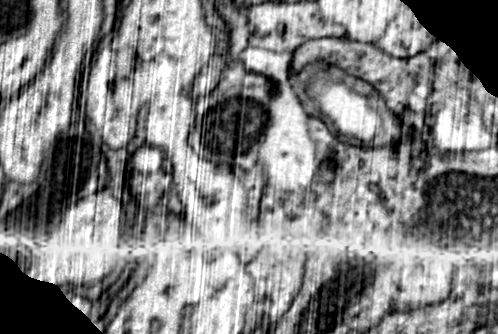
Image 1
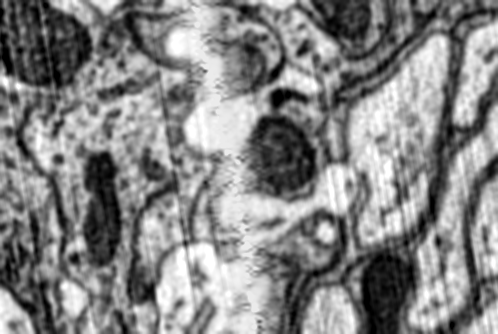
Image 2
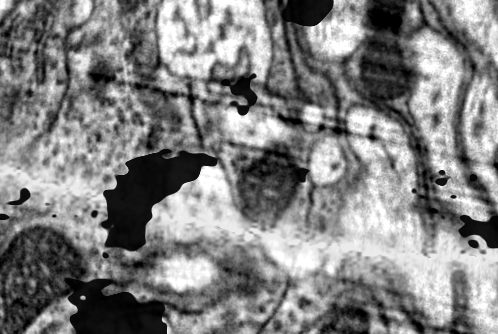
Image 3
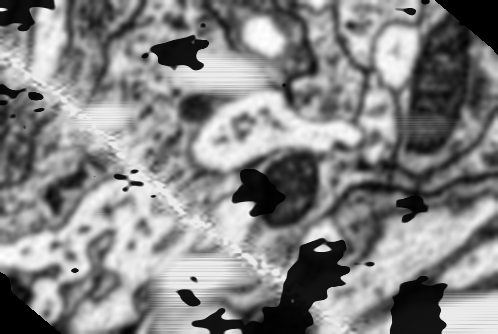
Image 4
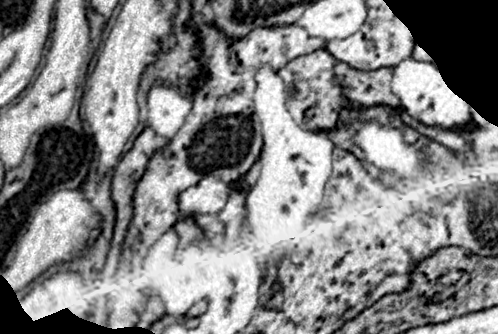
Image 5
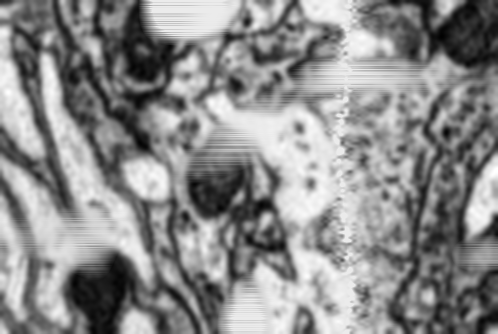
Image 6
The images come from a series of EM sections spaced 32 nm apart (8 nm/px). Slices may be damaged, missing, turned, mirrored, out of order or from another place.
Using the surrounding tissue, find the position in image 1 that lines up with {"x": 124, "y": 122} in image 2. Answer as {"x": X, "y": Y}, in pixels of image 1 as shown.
{"x": 357, "y": 219}

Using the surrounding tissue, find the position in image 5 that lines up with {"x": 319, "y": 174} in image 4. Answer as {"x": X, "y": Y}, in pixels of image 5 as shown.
{"x": 233, "y": 108}

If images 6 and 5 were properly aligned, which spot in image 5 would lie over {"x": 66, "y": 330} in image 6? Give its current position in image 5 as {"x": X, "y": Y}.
{"x": 5, "y": 164}

